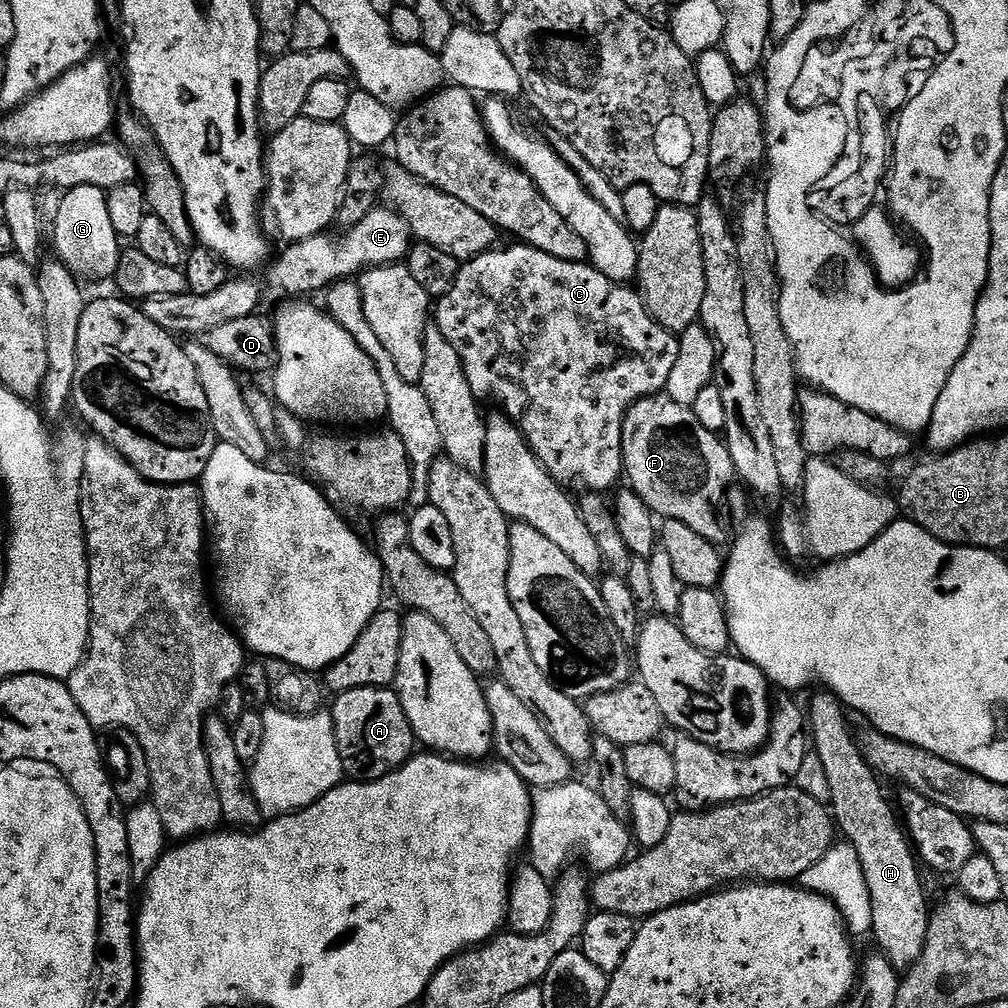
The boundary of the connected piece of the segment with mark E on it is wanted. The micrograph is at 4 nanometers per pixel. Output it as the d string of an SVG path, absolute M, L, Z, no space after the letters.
M377 206L358 226L347 229L335 240L332 234L311 236L289 243L278 260L267 265L268 284L284 298L304 298L307 292L323 293L331 284L359 277L368 269L403 261L414 237L399 213L388 206Z

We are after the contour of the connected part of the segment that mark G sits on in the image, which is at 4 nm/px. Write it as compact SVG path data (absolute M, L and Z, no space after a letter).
M78 186L69 188L63 193L60 205L56 208L56 225L50 232L50 244L56 247L55 259L59 260L65 268L76 278L85 276L88 280L104 280L115 277L116 267L120 261L122 251L122 238L114 230L114 225L110 222L110 210L106 210L108 201L105 189L94 186Z

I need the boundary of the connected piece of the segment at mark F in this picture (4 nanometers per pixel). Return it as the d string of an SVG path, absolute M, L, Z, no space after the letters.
M667 394L647 396L636 400L628 408L622 426L622 450L624 451L624 476L632 491L639 494L642 502L650 506L657 517L683 522L690 530L702 534L712 544L724 546L729 543L728 516L724 513L724 499L728 487L734 484L734 473L728 447L717 433L706 430L691 408L674 402Z

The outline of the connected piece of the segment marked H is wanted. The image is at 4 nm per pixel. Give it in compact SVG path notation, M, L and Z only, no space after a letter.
M820 690L812 705L806 708L810 744L828 783L827 799L835 827L839 835L858 850L858 862L862 862L862 874L866 874L872 907L871 939L876 939L879 955L885 956L896 969L907 970L920 960L928 937L930 907L920 878L921 865L893 801L891 804L884 797L881 777L860 753L857 737L852 737L844 715L846 709L838 697Z

